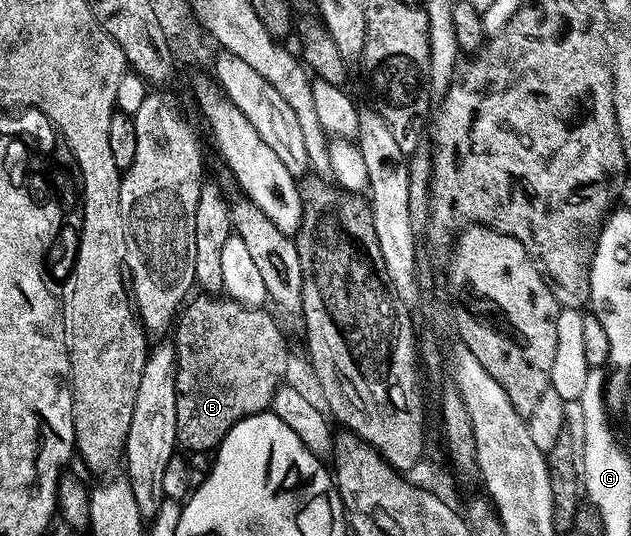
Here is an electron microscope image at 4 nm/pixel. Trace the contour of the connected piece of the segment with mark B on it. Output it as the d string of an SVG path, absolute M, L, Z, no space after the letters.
M205 293L197 294L179 312L174 325L176 442L183 450L211 452L234 425L271 408L272 398L285 382L286 354L281 326L266 312Z

